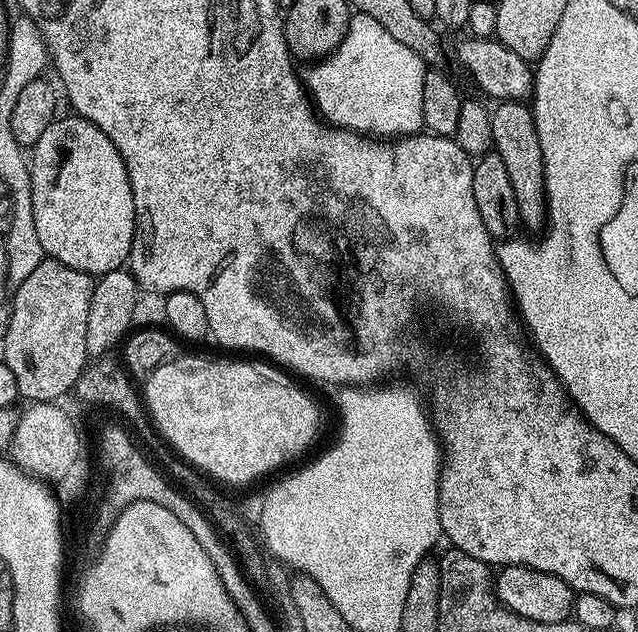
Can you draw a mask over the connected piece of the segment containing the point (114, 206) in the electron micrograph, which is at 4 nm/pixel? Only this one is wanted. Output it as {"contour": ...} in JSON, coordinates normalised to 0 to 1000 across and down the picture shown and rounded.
{"contour":[[[122,182],[110,184],[94,184],[91,188],[80,191],[77,201],[71,201],[69,210],[64,212],[64,220],[58,220],[58,226],[47,237],[45,256],[52,302],[52,348],[58,356],[60,377],[64,378],[64,388],[69,391],[72,405],[78,411],[102,416],[102,422],[114,422],[129,432],[160,435],[168,430],[177,430],[179,426],[194,424],[205,405],[205,386],[212,377],[212,323],[208,321],[205,285],[199,275],[199,259],[190,252],[183,233],[177,233],[171,214],[165,214],[165,207],[158,207],[150,198],[135,191],[132,185]]]}

